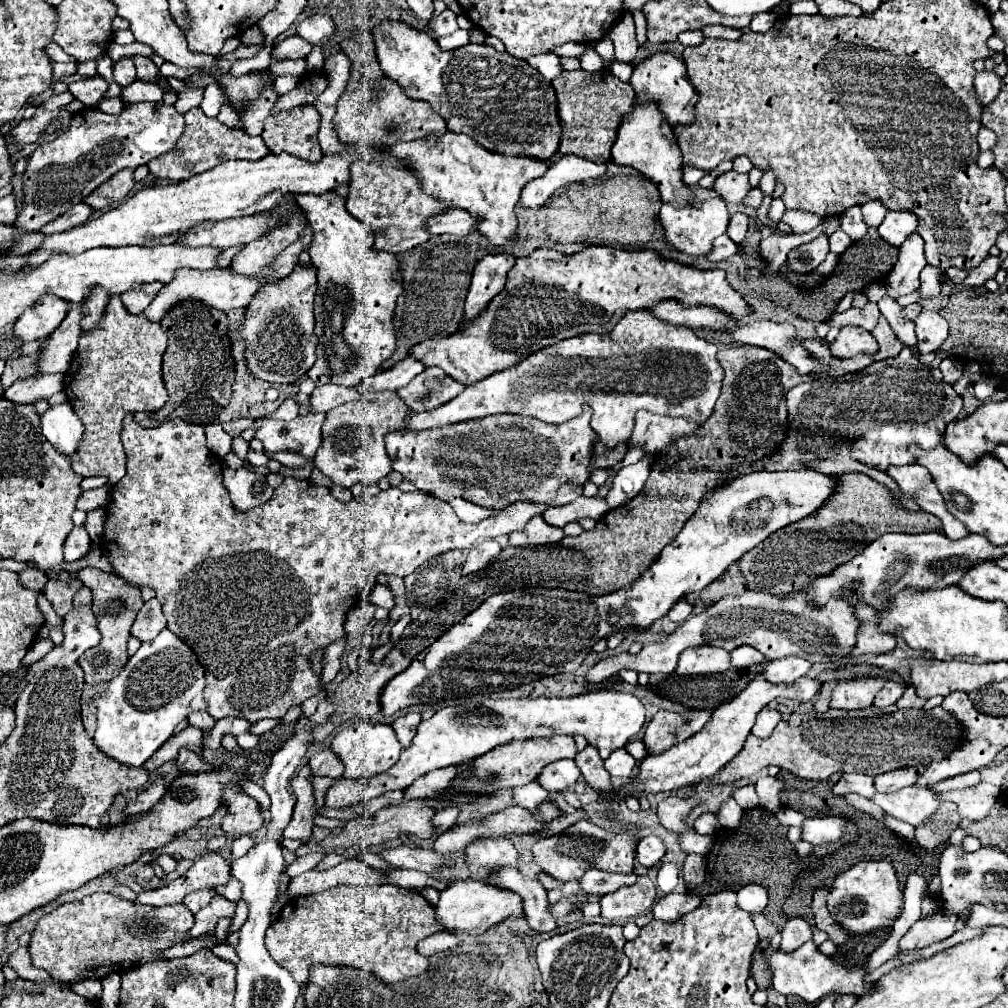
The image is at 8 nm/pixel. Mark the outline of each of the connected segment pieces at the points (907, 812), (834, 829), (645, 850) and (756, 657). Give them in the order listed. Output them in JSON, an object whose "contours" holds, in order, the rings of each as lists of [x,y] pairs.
{"contours":[[[[914,786],[890,794],[876,792],[872,802],[878,804],[884,812],[888,812],[892,818],[908,822],[912,826],[918,826],[924,818],[934,814],[938,808],[932,792],[922,792]]],[[[824,816],[824,818],[808,818],[802,828],[802,840],[820,846],[826,842],[836,842],[844,836],[850,820],[846,816]]],[[[644,836],[644,838],[638,842],[636,858],[638,858],[638,862],[640,862],[642,866],[646,866],[646,868],[658,864],[664,854],[666,854],[666,846],[664,846],[664,842],[662,842],[658,836]]],[[[740,646],[732,652],[732,666],[736,668],[750,668],[754,664],[762,664],[766,658],[754,646]]]]}

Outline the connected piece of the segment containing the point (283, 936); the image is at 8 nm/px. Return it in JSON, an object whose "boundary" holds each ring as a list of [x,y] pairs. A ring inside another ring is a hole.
{"boundary":[[[382,884],[382,886],[334,886],[330,890],[318,892],[318,894],[310,894],[310,896],[300,896],[300,898],[292,898],[286,902],[286,906],[282,908],[278,920],[266,930],[266,950],[270,952],[270,956],[282,966],[286,968],[292,978],[304,986],[310,978],[310,968],[324,964],[324,966],[350,966],[350,968],[360,968],[360,970],[368,970],[372,972],[376,978],[380,978],[382,982],[398,982],[398,980],[406,980],[410,976],[418,976],[422,972],[428,970],[428,958],[416,952],[416,944],[420,938],[426,938],[430,934],[434,934],[436,930],[442,930],[440,924],[434,924],[434,908],[428,904],[428,900],[422,894],[416,894],[414,890],[406,890],[406,888],[398,888],[394,884]]]}

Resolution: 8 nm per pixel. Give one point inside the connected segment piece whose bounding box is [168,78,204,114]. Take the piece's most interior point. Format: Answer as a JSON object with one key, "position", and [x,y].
{"position":[188,98]}

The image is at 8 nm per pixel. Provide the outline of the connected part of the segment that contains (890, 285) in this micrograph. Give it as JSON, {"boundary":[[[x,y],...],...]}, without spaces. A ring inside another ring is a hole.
{"boundary":[[[918,234],[908,236],[904,240],[904,244],[900,246],[898,262],[894,264],[894,268],[890,270],[890,274],[886,278],[888,296],[900,298],[900,296],[914,292],[920,286],[918,274],[924,266],[926,266],[926,258],[924,258],[922,236],[918,236]]]}

